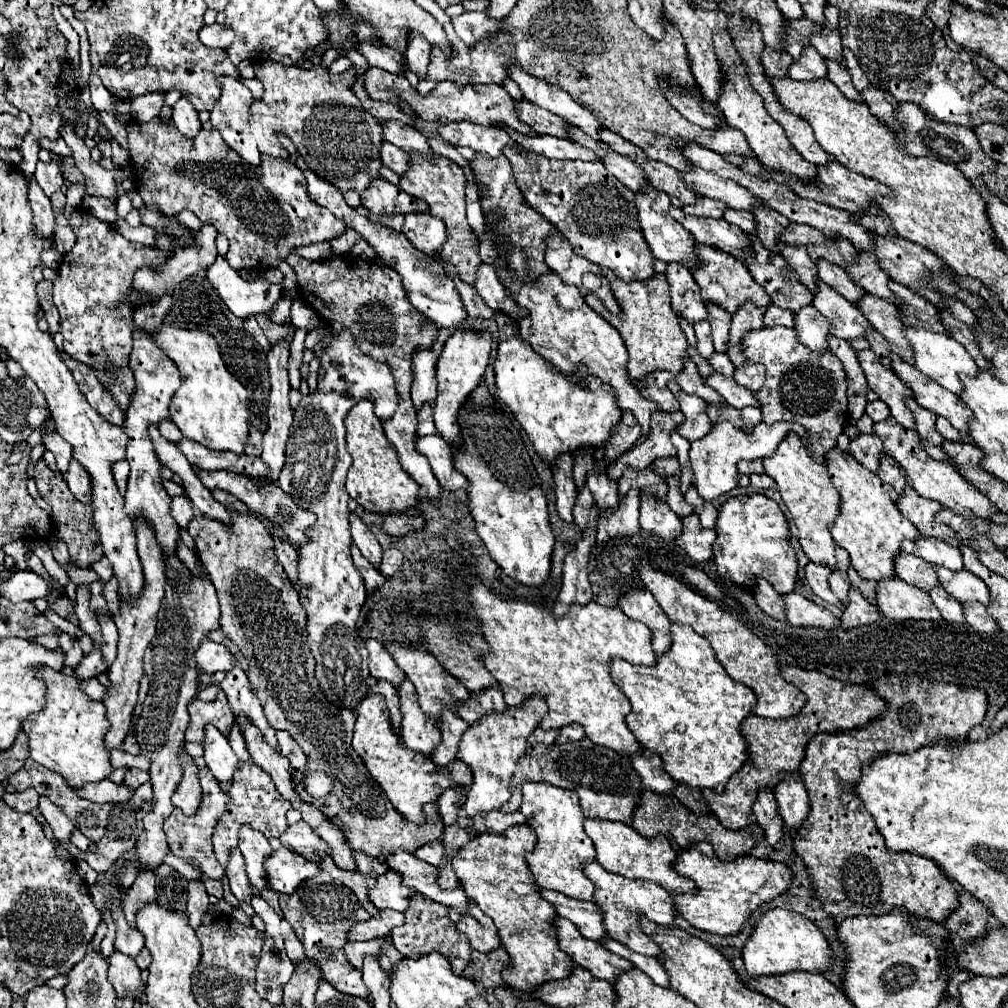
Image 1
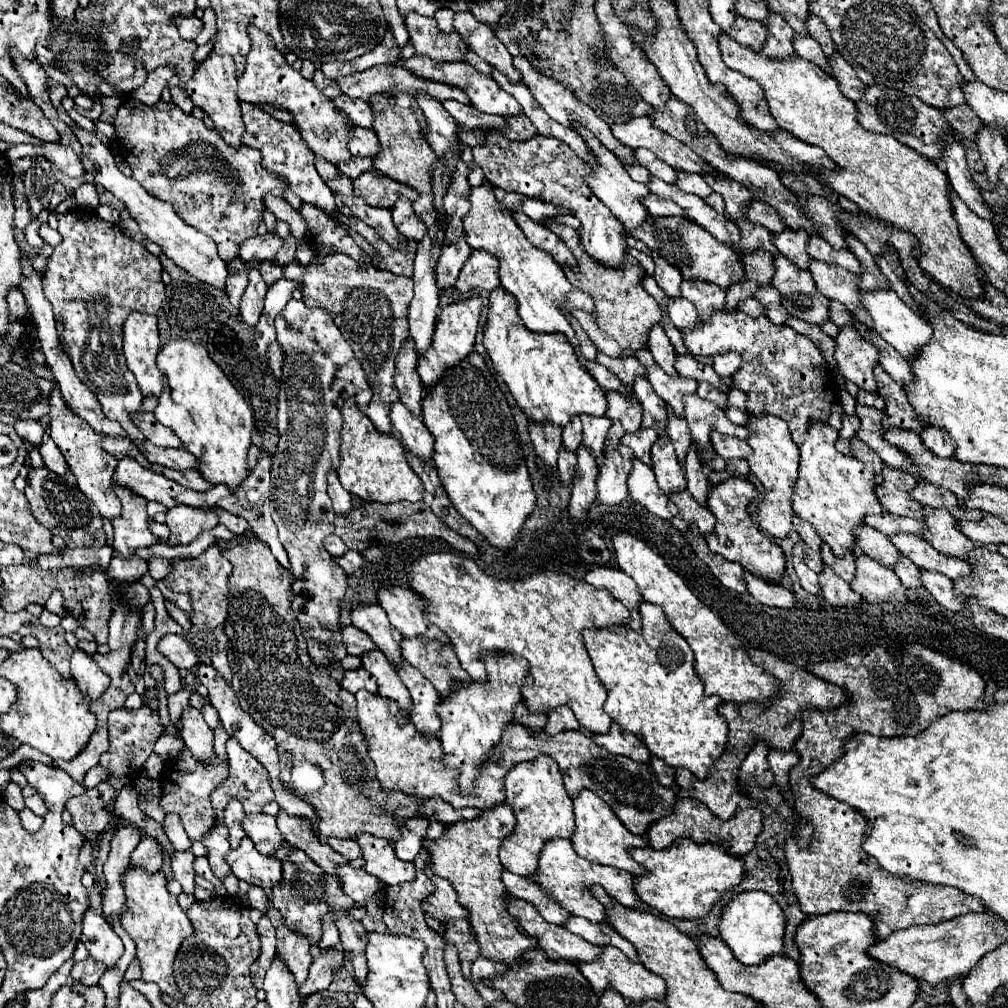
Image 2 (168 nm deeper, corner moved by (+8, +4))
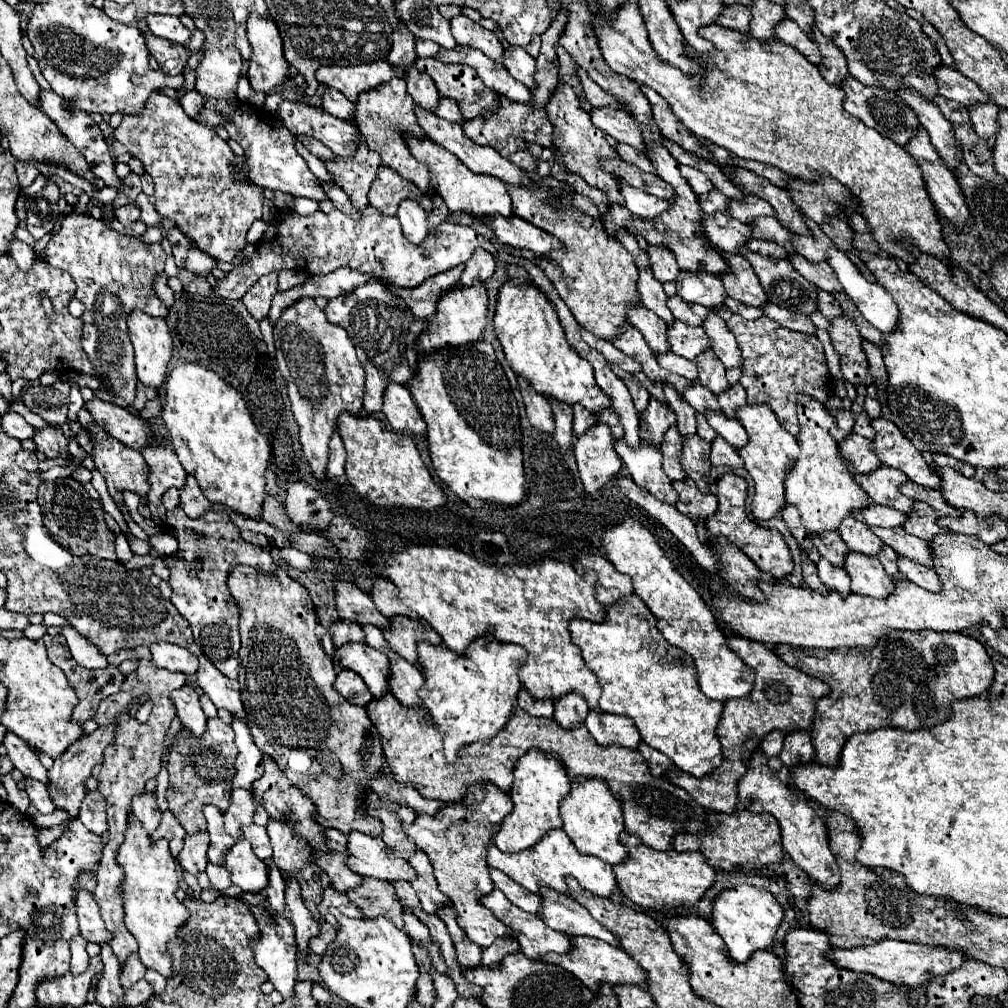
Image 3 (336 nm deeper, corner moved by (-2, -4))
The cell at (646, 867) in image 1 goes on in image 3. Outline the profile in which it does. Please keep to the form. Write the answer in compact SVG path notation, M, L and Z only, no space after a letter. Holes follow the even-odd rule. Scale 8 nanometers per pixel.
M589 779L585 783L573 783L569 797L565 797L561 803L561 819L563 831L569 835L579 853L599 857L609 865L625 861L627 847L621 843L621 833L625 829L623 811L603 781Z

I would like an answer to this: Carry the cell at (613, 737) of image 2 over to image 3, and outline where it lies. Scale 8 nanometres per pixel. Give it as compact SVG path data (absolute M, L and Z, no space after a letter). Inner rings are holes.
M589 711L585 719L585 727L593 735L593 739L599 745L621 745L627 749L637 749L641 743L639 731L633 727L633 721L619 715L599 715L595 711Z

